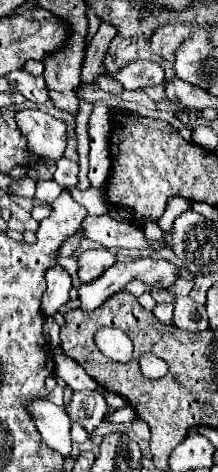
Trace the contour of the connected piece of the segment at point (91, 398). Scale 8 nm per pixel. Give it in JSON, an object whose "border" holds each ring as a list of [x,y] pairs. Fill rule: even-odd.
{"border":[[[98,389],[74,393],[68,407],[72,421],[78,421],[88,433],[92,433],[98,427],[106,411],[108,411],[108,405],[102,393],[98,393]]]}

